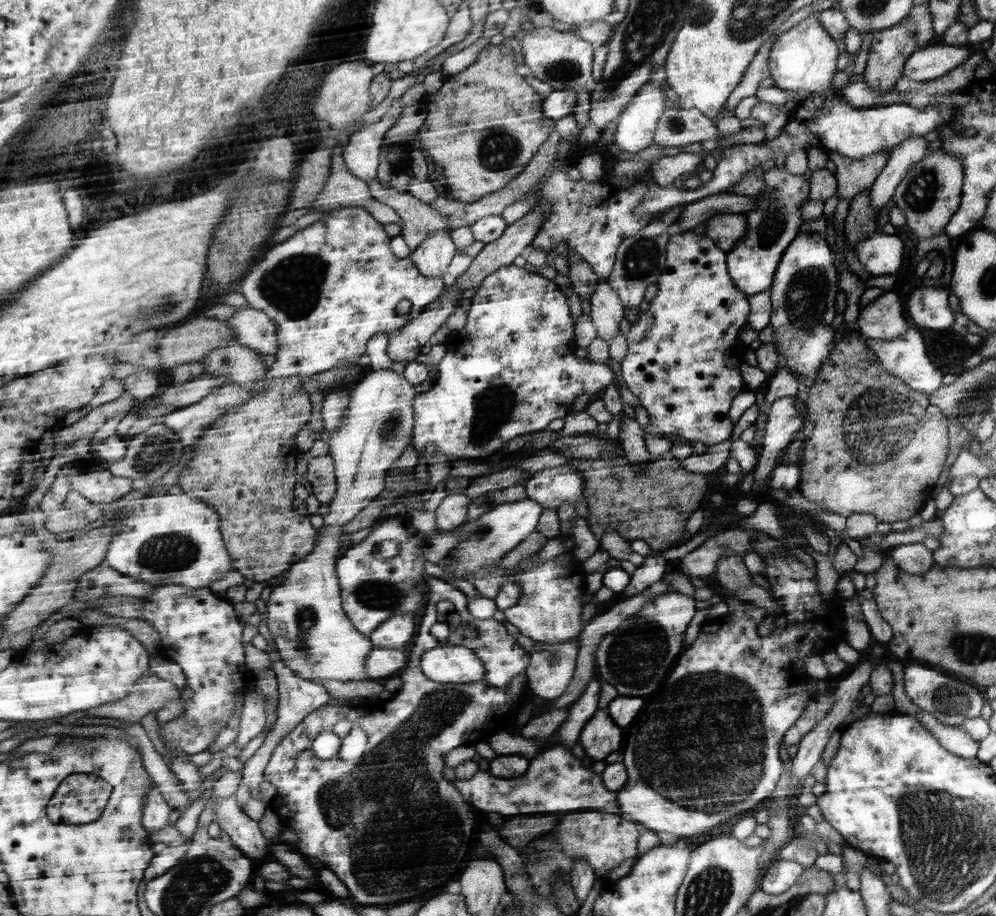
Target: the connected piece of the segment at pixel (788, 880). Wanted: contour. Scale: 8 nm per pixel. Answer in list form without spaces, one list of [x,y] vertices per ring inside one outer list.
[[[774,860],[767,872],[759,878],[759,890],[768,894],[782,894],[796,884],[799,876],[807,868],[798,861]]]

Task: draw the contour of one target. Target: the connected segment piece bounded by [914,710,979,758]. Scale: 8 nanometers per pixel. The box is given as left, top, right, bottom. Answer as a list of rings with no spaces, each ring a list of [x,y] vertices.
[[[923,712],[914,715],[918,716],[918,722],[922,726],[926,726],[932,736],[952,754],[960,756],[960,758],[974,758],[979,749],[979,743],[972,740],[961,727],[949,726],[940,723],[932,714]]]

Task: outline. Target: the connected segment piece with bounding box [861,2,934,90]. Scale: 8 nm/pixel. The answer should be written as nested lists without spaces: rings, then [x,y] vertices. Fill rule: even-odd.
[[[927,2],[914,5],[896,26],[886,28],[886,30],[874,35],[870,44],[867,65],[861,78],[874,88],[884,90],[894,87],[896,81],[903,76],[905,63],[908,61],[909,56],[913,52],[927,47],[934,40],[933,26],[933,15],[927,7]]]

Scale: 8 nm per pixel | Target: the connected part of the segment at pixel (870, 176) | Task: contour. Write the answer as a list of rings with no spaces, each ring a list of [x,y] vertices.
[[[883,150],[879,154],[856,160],[835,152],[828,152],[829,160],[836,166],[835,178],[840,201],[850,202],[860,191],[870,189],[886,167],[888,155],[889,152]]]

